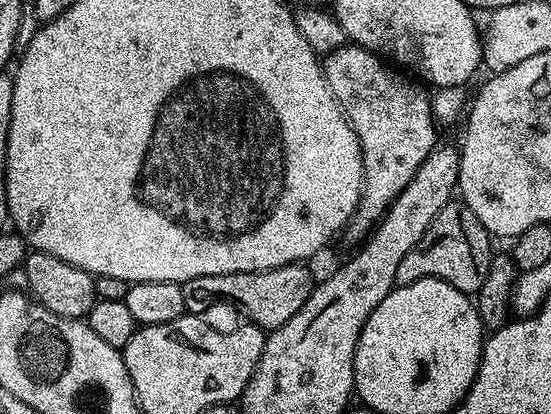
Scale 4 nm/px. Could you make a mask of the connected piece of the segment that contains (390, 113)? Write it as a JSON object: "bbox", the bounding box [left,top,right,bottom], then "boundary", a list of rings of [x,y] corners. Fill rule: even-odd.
{"bbox":[323,45,439,241],"boundary":[[[356,45],[337,47],[323,59],[325,84],[352,125],[361,146],[361,157],[365,160],[361,203],[347,228],[347,235],[356,241],[364,240],[370,234],[389,204],[408,185],[411,177],[415,177],[419,165],[427,161],[439,143],[439,124],[433,118],[430,92],[425,92],[426,88],[420,82],[404,79],[400,70],[385,66],[389,65],[382,56]]]}

